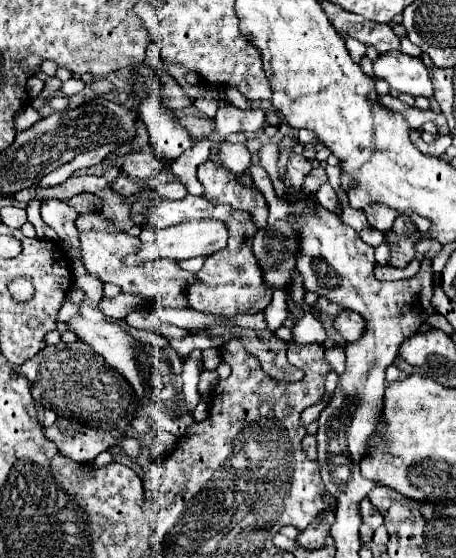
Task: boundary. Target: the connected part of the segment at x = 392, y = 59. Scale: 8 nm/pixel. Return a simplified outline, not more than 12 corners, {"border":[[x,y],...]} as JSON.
{"border":[[399,50],[373,60],[375,80],[397,92],[431,96],[421,58]]}

